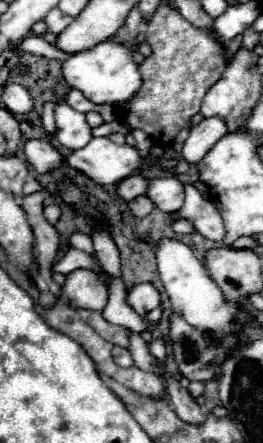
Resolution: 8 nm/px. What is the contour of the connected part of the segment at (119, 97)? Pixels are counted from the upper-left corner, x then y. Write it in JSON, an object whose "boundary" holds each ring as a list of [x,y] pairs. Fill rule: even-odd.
{"boundary":[[[105,39],[103,43],[79,51],[71,55],[67,61],[63,61],[61,75],[69,87],[79,89],[91,103],[121,103],[131,99],[139,87],[141,87],[141,75],[139,75],[139,65],[133,61],[135,55],[135,45],[141,39],[133,39],[131,43],[119,43],[113,39]]]}

